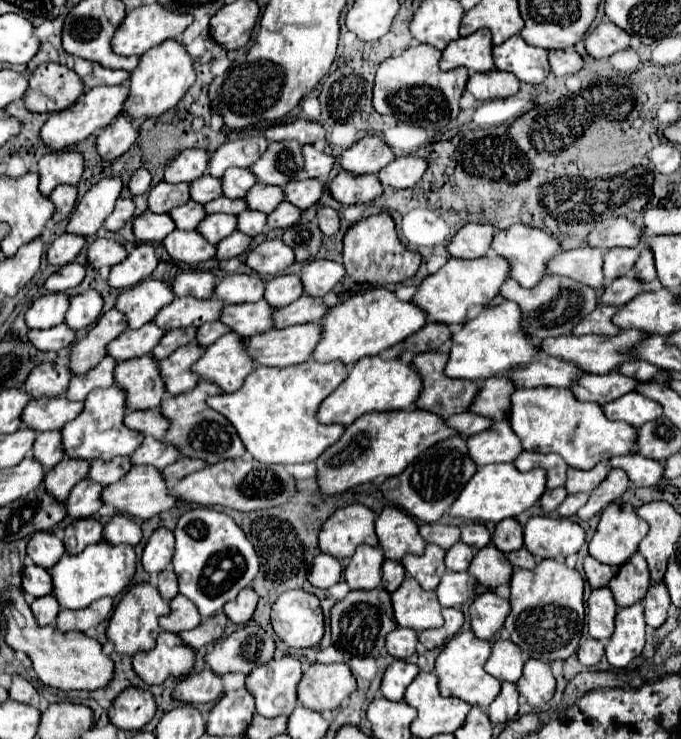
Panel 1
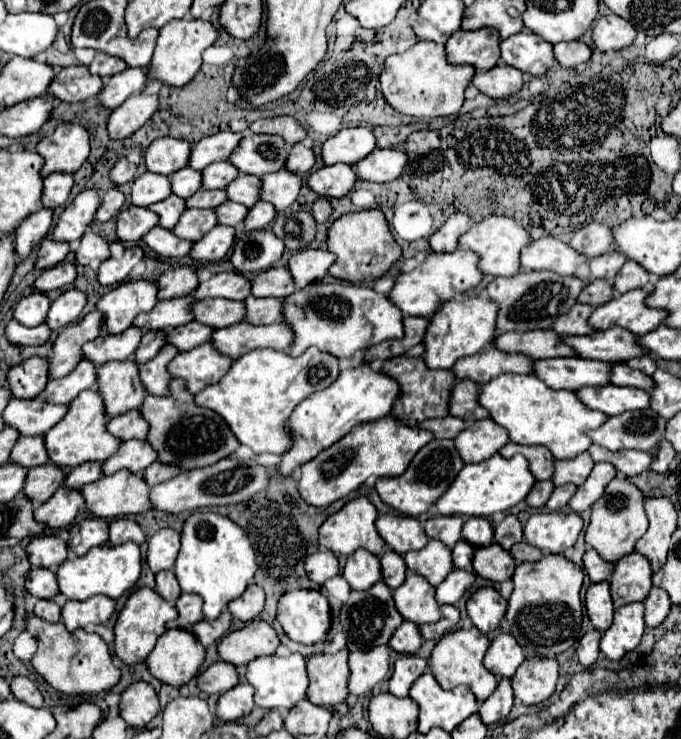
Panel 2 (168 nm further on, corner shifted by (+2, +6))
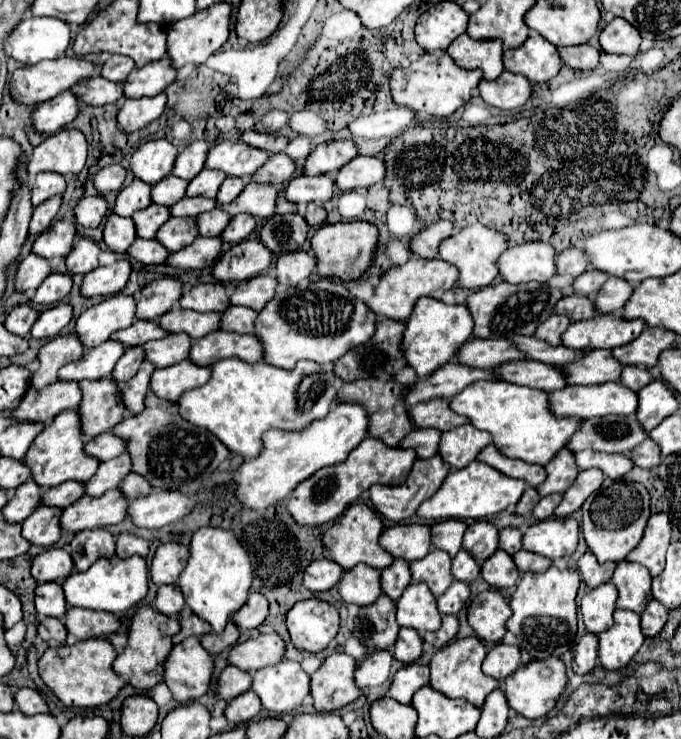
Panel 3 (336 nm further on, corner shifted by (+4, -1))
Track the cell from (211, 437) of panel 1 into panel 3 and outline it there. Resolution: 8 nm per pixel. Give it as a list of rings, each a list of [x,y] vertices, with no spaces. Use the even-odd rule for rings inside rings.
[[[148,392],[144,412],[126,416],[120,426],[114,428],[114,434],[128,440],[134,472],[142,474],[154,488],[180,490],[194,480],[208,478],[220,462],[230,458],[230,450],[212,432],[184,420],[176,402],[162,400],[154,396],[154,392]]]

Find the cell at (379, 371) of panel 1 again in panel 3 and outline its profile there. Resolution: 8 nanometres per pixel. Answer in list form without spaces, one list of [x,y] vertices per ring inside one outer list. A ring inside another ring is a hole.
[[[336,402],[332,404],[328,416],[312,420],[306,428],[296,432],[268,430],[262,436],[264,452],[260,458],[244,462],[236,472],[234,480],[238,484],[236,496],[250,508],[264,510],[270,504],[282,502],[298,482],[312,476],[318,468],[342,462],[352,448],[356,448],[368,436],[368,410],[362,404]]]

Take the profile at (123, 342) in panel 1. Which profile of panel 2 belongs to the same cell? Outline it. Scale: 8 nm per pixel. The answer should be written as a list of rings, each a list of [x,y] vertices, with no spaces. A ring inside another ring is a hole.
[[[130,327],[118,335],[98,337],[82,347],[84,357],[94,365],[104,365],[108,361],[126,361],[134,357],[134,351],[142,339],[138,327]]]

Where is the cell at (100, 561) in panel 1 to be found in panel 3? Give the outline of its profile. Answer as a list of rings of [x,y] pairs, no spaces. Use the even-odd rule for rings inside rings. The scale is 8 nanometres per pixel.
[[[142,556],[98,558],[86,572],[70,574],[62,582],[62,590],[68,606],[82,606],[90,610],[108,610],[112,614],[122,614],[128,608],[138,606],[148,592],[146,560]]]

